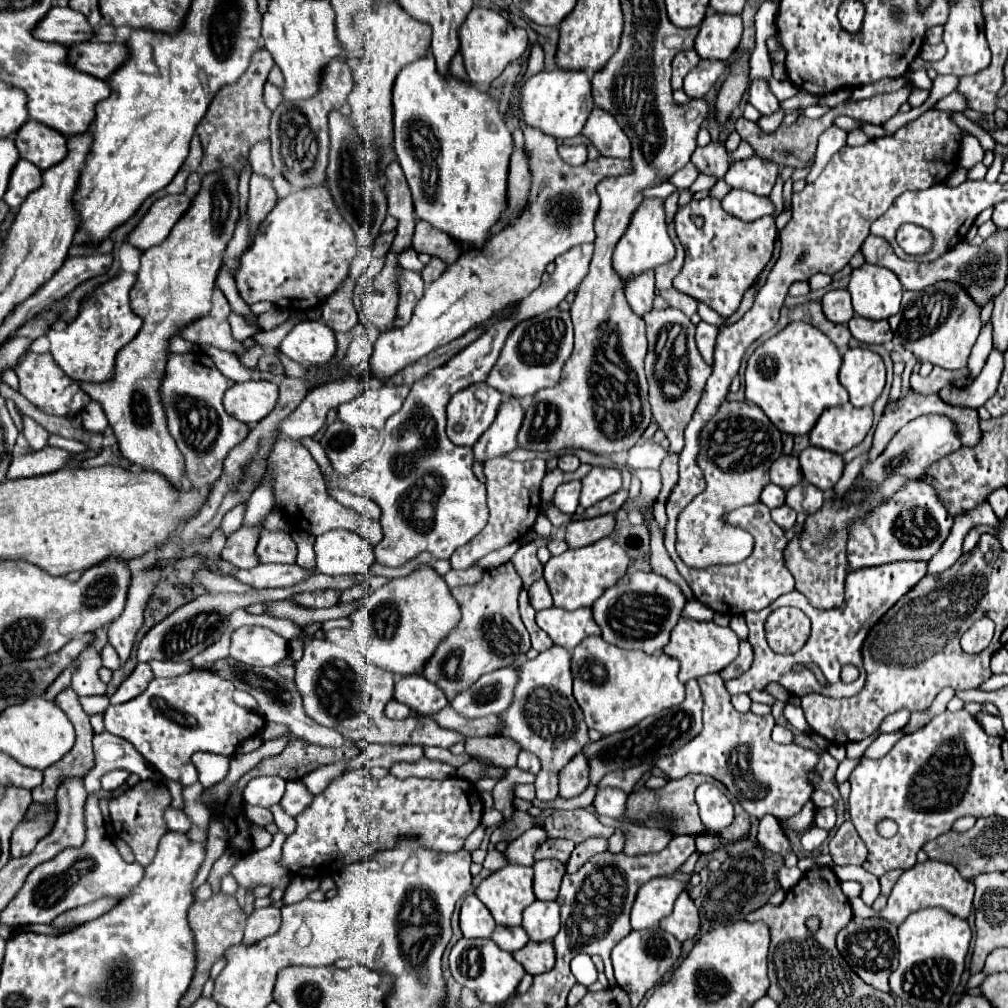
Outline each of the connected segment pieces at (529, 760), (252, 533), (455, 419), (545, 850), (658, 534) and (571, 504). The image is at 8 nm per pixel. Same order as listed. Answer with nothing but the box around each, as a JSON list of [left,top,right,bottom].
[[517,752,541,774],[221,520,265,568],[447,382,501,446],[535,838,575,864],[649,518,693,600],[553,480,581,514]]

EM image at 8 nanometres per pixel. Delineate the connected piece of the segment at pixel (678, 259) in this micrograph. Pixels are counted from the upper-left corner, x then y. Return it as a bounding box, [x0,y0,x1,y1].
[655,224,685,290]

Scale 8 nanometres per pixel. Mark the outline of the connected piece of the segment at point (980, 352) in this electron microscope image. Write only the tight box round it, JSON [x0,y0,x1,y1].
[965,320,993,388]

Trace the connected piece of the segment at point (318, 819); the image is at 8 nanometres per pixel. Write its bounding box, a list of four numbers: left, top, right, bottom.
[281,768,483,878]

